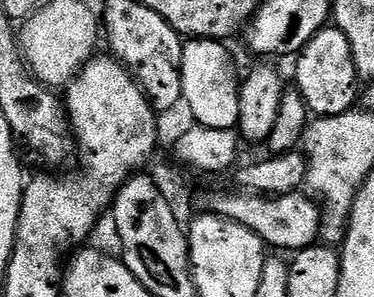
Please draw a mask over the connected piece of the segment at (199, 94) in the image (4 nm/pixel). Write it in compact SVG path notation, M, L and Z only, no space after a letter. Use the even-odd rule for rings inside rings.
M191 39L184 44L181 61L181 87L185 106L199 126L234 129L240 121L240 72L221 40Z

